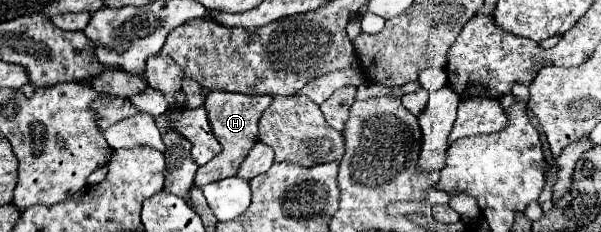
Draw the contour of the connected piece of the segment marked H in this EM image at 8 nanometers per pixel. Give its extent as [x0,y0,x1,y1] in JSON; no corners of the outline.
[205,91,271,177]

